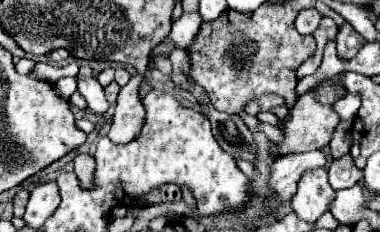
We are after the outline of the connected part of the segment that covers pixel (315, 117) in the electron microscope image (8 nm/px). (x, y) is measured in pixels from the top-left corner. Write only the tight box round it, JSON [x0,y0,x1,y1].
[269,92,339,156]

